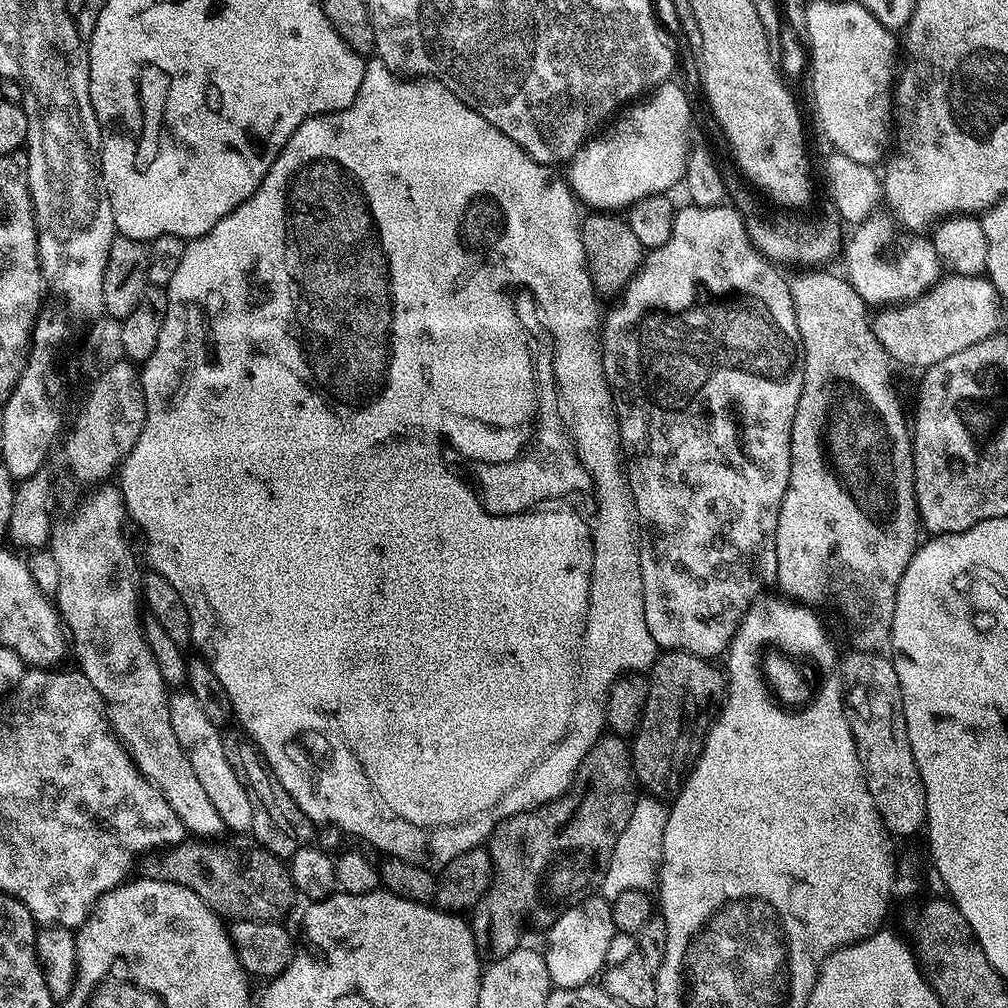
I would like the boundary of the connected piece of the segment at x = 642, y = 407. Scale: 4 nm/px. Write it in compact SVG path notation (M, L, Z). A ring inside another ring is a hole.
M695 206L681 207L674 218L674 230L670 230L670 242L666 246L651 249L645 255L641 269L633 277L631 283L624 290L620 305L612 313L605 315L602 320L602 343L604 346L604 373L608 379L608 388L612 391L612 400L616 404L616 417L620 423L620 447L623 452L622 459L628 473L628 485L634 494L636 513L640 519L642 535L640 538L640 561L642 562L642 590L644 591L644 609L646 610L646 626L650 626L650 638L654 638L657 649L669 652L689 652L695 656L705 658L723 657L736 637L736 631L744 621L744 615L752 608L757 600L765 595L768 587L776 584L778 574L778 554L776 553L776 531L778 530L778 514L780 503L788 489L790 482L790 462L792 461L792 427L794 414L798 406L798 398L802 394L804 385L804 339L798 334L798 318L792 295L788 289L788 280L783 276L781 269L766 257L755 250L747 236L744 226L744 217L732 206L718 208L697 208Z

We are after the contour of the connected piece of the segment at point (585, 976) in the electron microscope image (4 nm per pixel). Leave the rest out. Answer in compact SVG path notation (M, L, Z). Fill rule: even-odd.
M596 898L573 903L546 930L548 945L543 945L542 951L546 970L550 970L550 978L557 988L581 988L584 984L592 984L609 959L612 939L617 939L611 903L603 898L592 899Z

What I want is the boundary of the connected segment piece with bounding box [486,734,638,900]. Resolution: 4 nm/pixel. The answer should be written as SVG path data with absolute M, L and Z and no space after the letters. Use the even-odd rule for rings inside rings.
M605 734L601 736L600 740L592 749L590 754L586 754L586 758L582 758L582 766L578 770L578 774L574 778L574 782L568 787L568 793L564 796L559 796L554 802L549 804L543 804L541 808L535 808L529 812L523 812L522 814L508 814L501 819L500 824L492 835L488 837L486 841L486 847L488 852L496 852L498 856L498 864L492 864L492 868L498 868L498 874L500 870L504 870L502 878L506 880L508 884L508 866L512 864L512 868L518 868L518 870L512 870L512 874L516 872L518 874L518 880L514 880L514 886L522 886L522 888L528 888L528 890L534 890L534 900L554 900L554 898L562 898L570 892L576 892L578 888L585 891L585 893L592 894L592 892L601 887L606 870L610 866L610 854L614 854L614 846L618 842L618 834L622 834L622 830L626 830L626 822L630 822L630 810L634 810L638 796L638 784L634 779L634 773L632 770L632 760L624 760L624 751L630 748L629 741L625 737L615 734Z

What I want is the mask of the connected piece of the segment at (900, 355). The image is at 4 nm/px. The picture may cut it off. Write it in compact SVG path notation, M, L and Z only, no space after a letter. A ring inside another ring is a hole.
M948 274L917 300L877 311L880 313L877 316L875 313L872 329L897 365L923 370L950 358L950 354L958 354L958 350L966 350L997 335L1001 331L1000 307L1000 295L987 275Z

